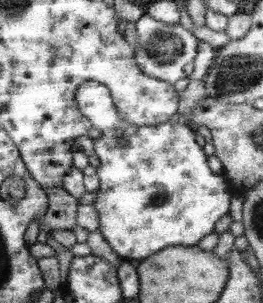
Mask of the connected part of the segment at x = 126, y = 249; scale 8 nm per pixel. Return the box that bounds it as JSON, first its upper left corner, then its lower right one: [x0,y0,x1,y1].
[76,81,230,260]

